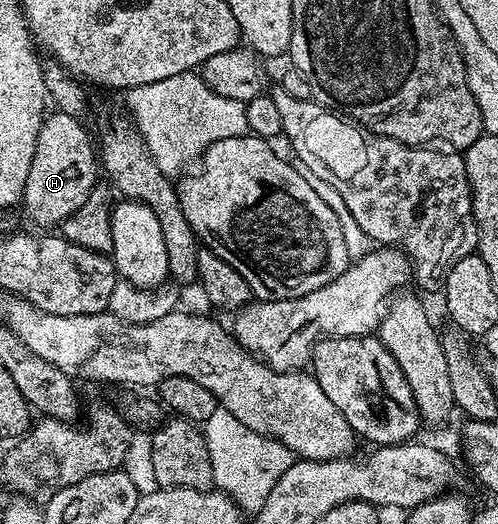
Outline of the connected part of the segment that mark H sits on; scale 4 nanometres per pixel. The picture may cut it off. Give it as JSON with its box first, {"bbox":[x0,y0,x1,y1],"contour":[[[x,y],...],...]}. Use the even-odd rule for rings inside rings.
{"bbox":[23,110,99,230],"contour":[[[60,110],[46,115],[45,121],[41,123],[41,129],[37,135],[35,142],[35,158],[31,158],[31,170],[27,173],[27,186],[25,187],[25,199],[23,208],[29,211],[29,216],[37,224],[42,224],[42,229],[49,230],[52,226],[59,226],[69,217],[75,210],[79,210],[79,206],[83,206],[83,202],[87,202],[87,194],[91,194],[93,188],[98,187],[97,172],[99,176],[99,160],[95,155],[95,144],[85,133],[83,125],[77,121],[76,115]]]}

